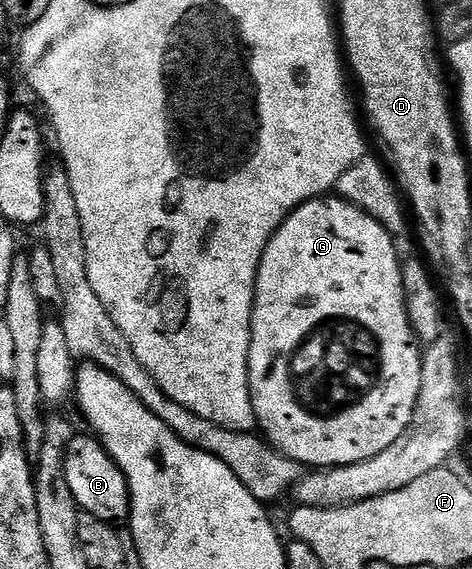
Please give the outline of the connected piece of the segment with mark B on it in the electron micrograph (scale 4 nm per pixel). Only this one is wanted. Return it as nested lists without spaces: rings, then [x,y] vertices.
[[[88,432],[77,433],[64,452],[64,471],[66,472],[66,484],[70,484],[70,492],[83,513],[93,514],[98,516],[98,520],[113,524],[129,521],[132,513],[132,497],[128,491],[128,481],[122,468],[113,460],[112,454],[100,443],[99,438]]]

